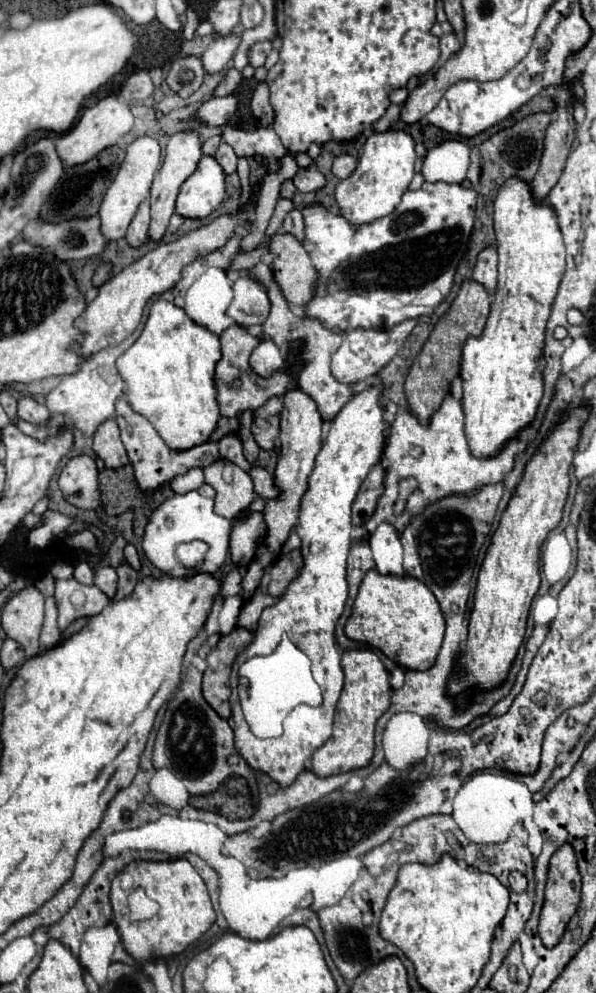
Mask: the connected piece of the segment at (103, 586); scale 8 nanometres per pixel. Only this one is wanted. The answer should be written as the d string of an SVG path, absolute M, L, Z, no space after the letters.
M97 568L95 572L95 586L109 598L113 600L117 592L117 572L113 568Z

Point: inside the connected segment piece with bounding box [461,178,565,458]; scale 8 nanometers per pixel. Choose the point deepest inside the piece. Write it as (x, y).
(501, 370)

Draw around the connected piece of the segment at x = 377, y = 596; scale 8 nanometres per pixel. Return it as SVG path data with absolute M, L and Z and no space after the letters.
M369 570L369 574L365 574L353 614L345 624L347 638L355 642L367 642L373 648L379 648L403 670L417 672L429 670L433 666L443 642L443 632L445 620L441 608L423 582L409 576L383 576L377 570Z

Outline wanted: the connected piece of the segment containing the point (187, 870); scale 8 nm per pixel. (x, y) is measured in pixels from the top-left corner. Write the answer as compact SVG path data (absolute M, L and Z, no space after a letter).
M137 860L125 868L125 874L133 878L133 886L141 886L151 900L159 904L159 912L149 920L129 920L127 896L129 892L121 888L119 876L111 886L111 904L113 904L113 924L123 940L125 950L139 962L147 964L151 960L165 960L171 954L181 954L187 946L199 940L215 922L215 910L209 900L209 892L205 882L197 874L197 870L185 860L171 862L147 862Z

